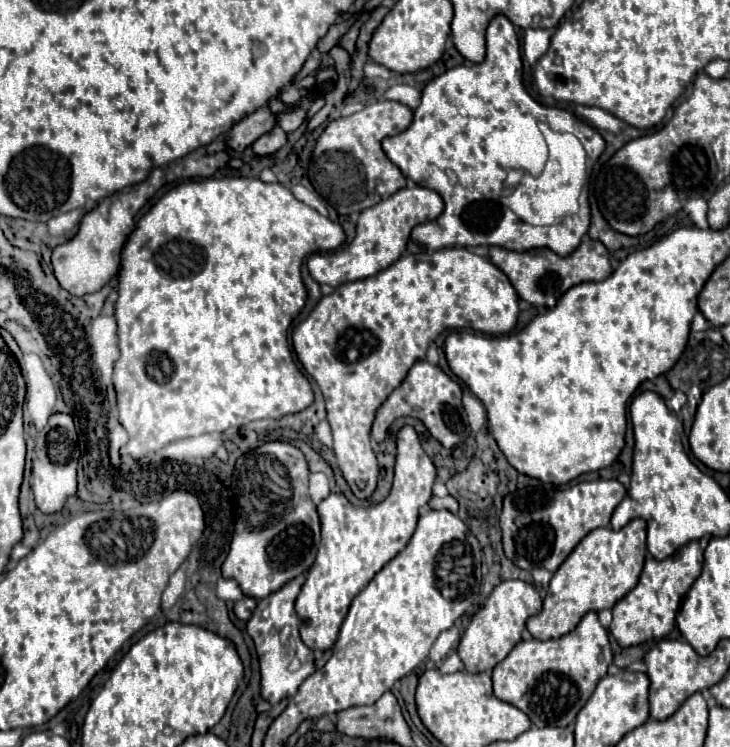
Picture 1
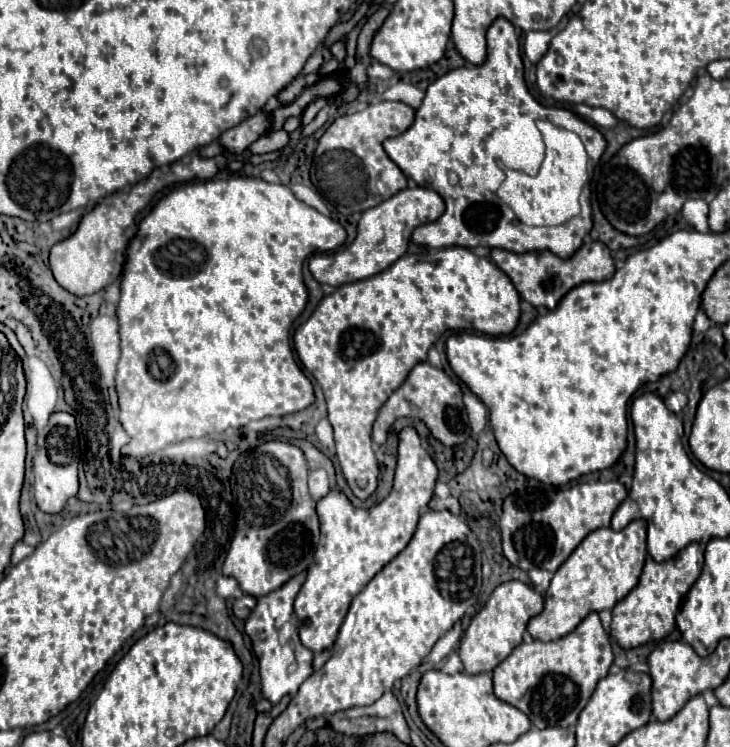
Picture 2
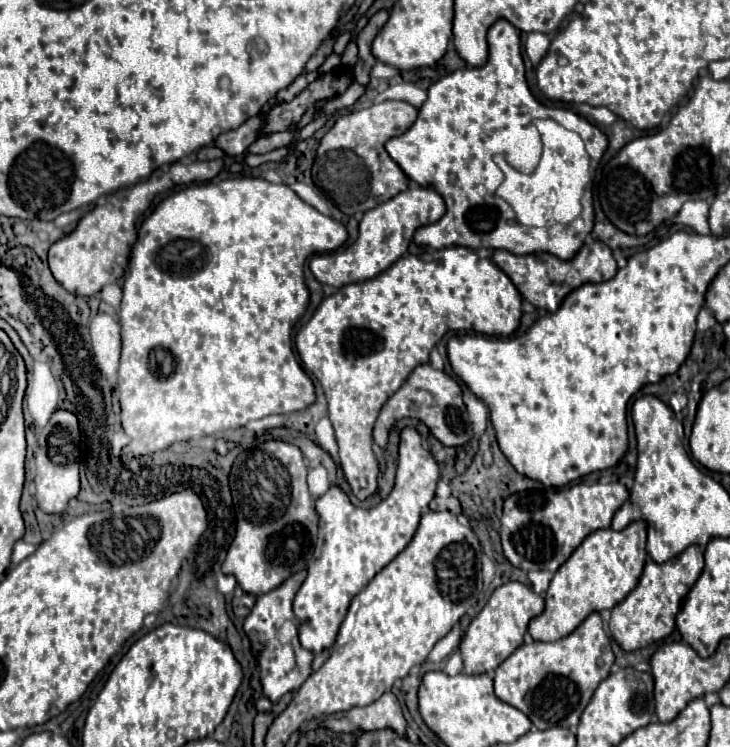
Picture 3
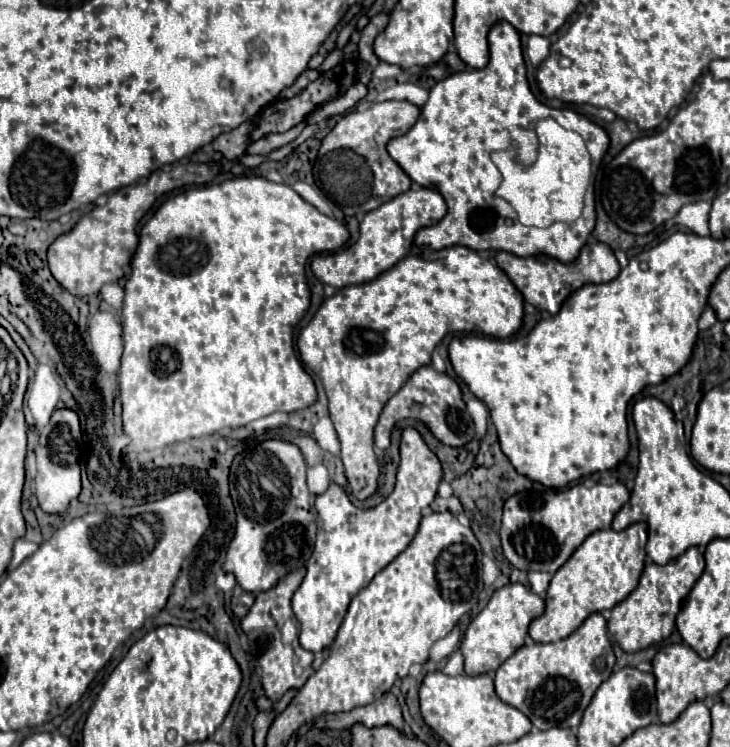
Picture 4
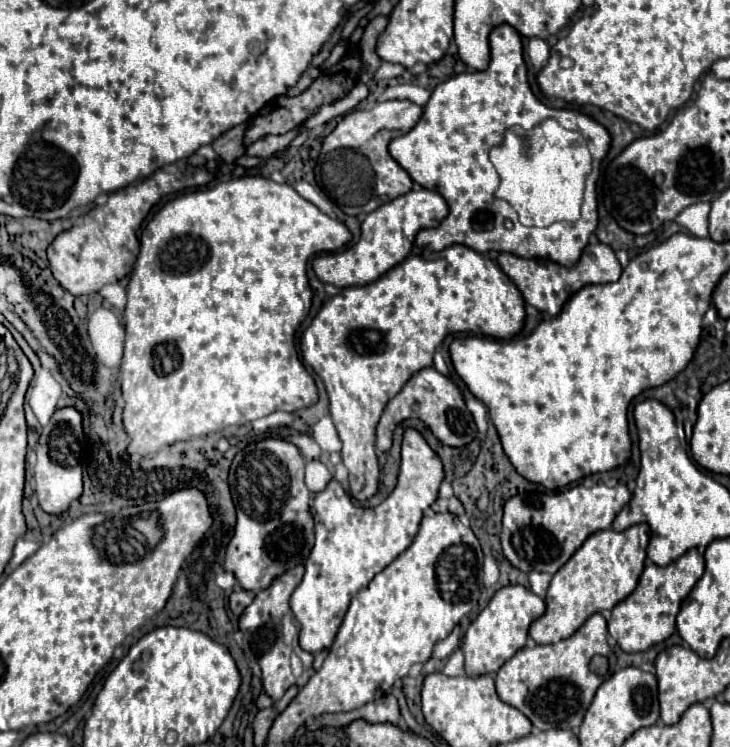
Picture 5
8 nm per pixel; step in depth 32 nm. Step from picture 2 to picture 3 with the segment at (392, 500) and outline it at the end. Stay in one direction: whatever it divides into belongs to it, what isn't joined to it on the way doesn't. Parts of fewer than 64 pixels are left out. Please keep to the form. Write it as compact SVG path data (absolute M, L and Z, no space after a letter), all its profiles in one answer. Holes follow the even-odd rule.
M404 428L400 432L396 484L378 508L356 508L338 486L332 486L316 500L316 512L320 516L318 544L308 562L308 576L294 598L294 614L300 622L300 642L306 650L322 652L334 644L350 600L412 540L420 522L420 510L434 498L438 476L438 464L422 446L420 434L414 428Z

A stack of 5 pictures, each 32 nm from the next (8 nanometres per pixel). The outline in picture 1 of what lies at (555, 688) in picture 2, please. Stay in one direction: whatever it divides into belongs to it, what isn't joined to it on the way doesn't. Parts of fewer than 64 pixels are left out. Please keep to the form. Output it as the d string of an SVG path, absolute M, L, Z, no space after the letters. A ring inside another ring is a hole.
M588 612L578 626L554 640L520 640L512 652L494 666L494 696L520 708L536 726L570 726L580 712L580 704L592 696L596 680L612 664L608 632L598 622L596 612Z

